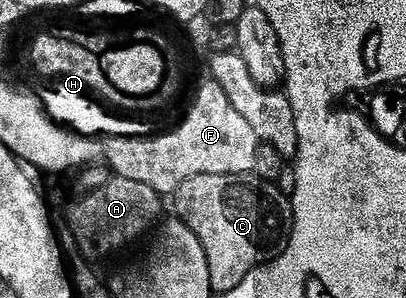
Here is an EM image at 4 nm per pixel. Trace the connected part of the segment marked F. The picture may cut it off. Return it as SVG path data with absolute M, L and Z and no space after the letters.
M206 81L201 88L197 91L197 96L194 99L191 99L191 106L194 108L193 118L189 120L189 123L186 123L185 127L181 128L181 131L177 135L168 136L160 142L150 144L145 148L142 145L140 138L133 139L123 139L120 140L119 147L121 151L117 151L113 156L110 157L110 163L115 166L112 167L116 174L119 174L129 181L139 181L143 185L147 185L151 189L155 189L157 194L162 197L172 196L179 189L179 185L183 185L183 181L191 181L191 177L199 177L200 175L247 175L250 174L255 165L255 153L257 152L257 138L255 137L255 129L251 129L251 125L247 125L247 121L243 121L243 117L239 117L239 113L235 113L235 105L231 105L231 101L227 101L227 93L223 93L223 89L217 83L212 81Z

